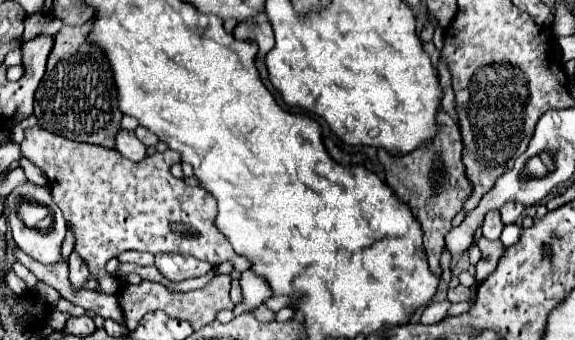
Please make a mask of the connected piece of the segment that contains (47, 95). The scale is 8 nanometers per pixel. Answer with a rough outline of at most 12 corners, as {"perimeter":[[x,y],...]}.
{"perimeter":[[92,22],[54,36],[34,116],[114,148],[122,114]]}

